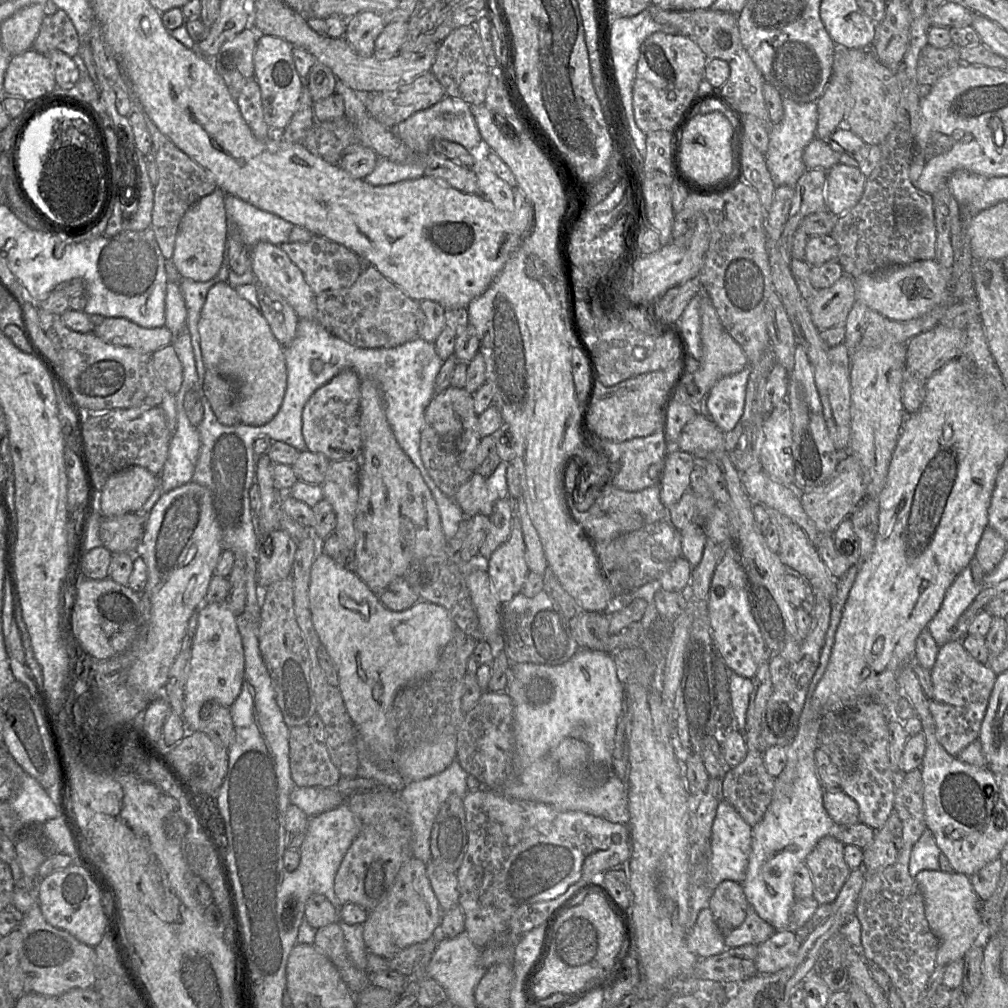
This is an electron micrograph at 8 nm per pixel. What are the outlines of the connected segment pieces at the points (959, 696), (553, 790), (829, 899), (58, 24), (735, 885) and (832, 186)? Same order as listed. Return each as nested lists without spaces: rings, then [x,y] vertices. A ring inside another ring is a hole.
[[[962,640],[949,641],[940,647],[930,675],[933,692],[927,698],[936,725],[937,740],[950,755],[958,757],[965,747],[979,737],[997,675],[987,664],[973,658]]]
[[[581,648],[571,659],[560,665],[512,663],[506,692],[514,707],[515,755],[514,776],[502,793],[516,800],[544,803],[559,811],[582,811],[611,822],[627,823],[626,781],[613,772],[603,786],[594,791],[585,791],[582,779],[575,774],[563,774],[551,757],[551,751],[563,739],[573,737],[589,746],[593,762],[604,762],[607,766],[612,766],[616,728],[625,697],[625,685],[619,678],[615,657],[603,651]]]
[[[827,835],[817,842],[805,859],[812,876],[813,898],[818,905],[833,903],[851,872],[844,860],[844,847],[843,842]]]
[[[57,8],[50,15],[44,15],[32,49],[42,54],[60,50],[70,57],[78,54],[80,39],[77,30],[67,13]]]
[[[724,880],[714,889],[709,908],[720,930],[727,934],[744,922],[751,906],[742,883]]]
[[[837,164],[826,171],[826,209],[839,217],[852,209],[862,197],[866,177],[860,168]]]

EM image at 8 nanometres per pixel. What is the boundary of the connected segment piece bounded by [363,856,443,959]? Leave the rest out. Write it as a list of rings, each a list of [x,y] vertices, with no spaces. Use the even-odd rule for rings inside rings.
[[[411,857],[400,868],[385,899],[372,911],[363,923],[363,939],[367,950],[385,959],[408,946],[424,943],[439,930],[442,910],[427,875],[426,864]]]

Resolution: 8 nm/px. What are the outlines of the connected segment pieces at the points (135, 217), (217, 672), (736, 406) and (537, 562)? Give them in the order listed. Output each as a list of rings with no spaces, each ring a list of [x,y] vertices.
[[[135,146],[137,172],[141,177],[141,192],[135,211],[128,216],[127,229],[141,231],[151,226],[153,210],[153,186],[150,182],[145,155]]]
[[[226,601],[205,602],[198,611],[197,629],[192,645],[190,660],[190,671],[185,685],[185,709],[182,720],[188,732],[201,731],[200,710],[203,704],[209,700],[214,700],[221,706],[230,707],[241,692],[245,658],[242,645],[242,638],[237,626],[237,616],[228,608]]]
[[[750,364],[741,371],[720,378],[704,399],[705,415],[723,432],[732,430],[744,412]]]
[[[523,486],[521,487],[521,493],[522,495],[518,501],[518,509],[525,542],[525,560],[530,572],[543,575],[549,566],[539,535],[532,523],[523,498]]]

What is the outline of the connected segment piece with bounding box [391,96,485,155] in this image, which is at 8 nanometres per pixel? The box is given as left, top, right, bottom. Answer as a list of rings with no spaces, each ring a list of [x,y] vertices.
[[[445,96],[433,106],[420,110],[398,123],[391,130],[409,148],[422,155],[433,151],[432,144],[437,139],[457,142],[470,151],[481,151],[485,148],[472,113],[472,106],[458,97]]]

